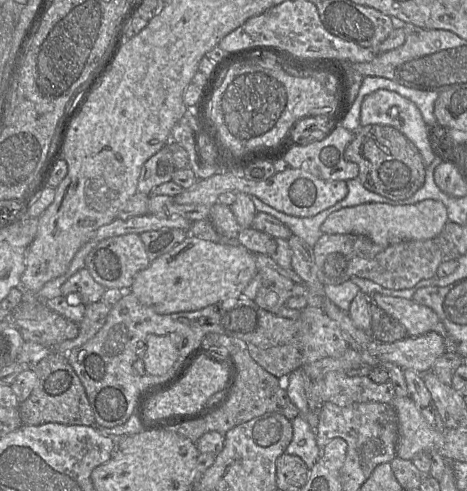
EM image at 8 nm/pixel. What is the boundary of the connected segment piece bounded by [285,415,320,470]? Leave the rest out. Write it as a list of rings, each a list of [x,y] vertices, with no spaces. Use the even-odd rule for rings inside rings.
[[[299,415],[291,421],[293,438],[285,453],[297,456],[310,470],[320,456],[320,449],[316,441],[316,431]]]

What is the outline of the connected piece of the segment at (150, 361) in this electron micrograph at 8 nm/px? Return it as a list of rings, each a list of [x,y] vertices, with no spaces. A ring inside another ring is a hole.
[[[150,335],[146,340],[143,361],[148,375],[164,375],[174,366],[178,349],[169,335]]]

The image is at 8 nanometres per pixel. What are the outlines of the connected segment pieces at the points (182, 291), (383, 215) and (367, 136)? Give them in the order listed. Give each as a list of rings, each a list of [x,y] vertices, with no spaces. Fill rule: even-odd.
[[[192,235],[138,272],[128,290],[158,314],[192,312],[240,298],[258,274],[255,254],[239,243],[216,243]]]
[[[423,200],[411,205],[366,203],[346,207],[331,213],[321,225],[323,234],[352,234],[369,238],[380,246],[403,241],[425,241],[436,237],[448,222],[447,211],[441,201]]]
[[[361,126],[346,147],[344,158],[357,164],[358,180],[367,190],[391,200],[412,197],[425,182],[426,170],[419,150],[403,133],[392,126]]]

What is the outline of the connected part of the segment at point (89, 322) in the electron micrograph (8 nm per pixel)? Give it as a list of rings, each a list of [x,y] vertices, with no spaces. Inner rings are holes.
[[[101,300],[87,305],[83,319],[79,323],[78,336],[57,344],[52,347],[52,351],[66,355],[73,348],[79,347],[93,338],[105,324],[112,307]]]

